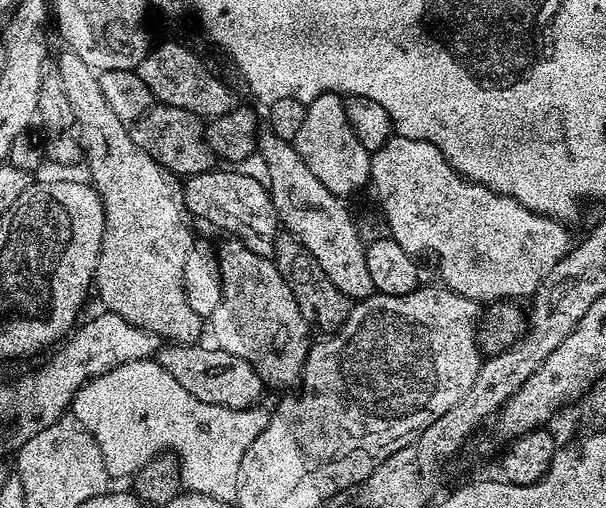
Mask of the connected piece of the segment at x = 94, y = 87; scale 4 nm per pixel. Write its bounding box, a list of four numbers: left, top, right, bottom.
[54,50,205,344]

